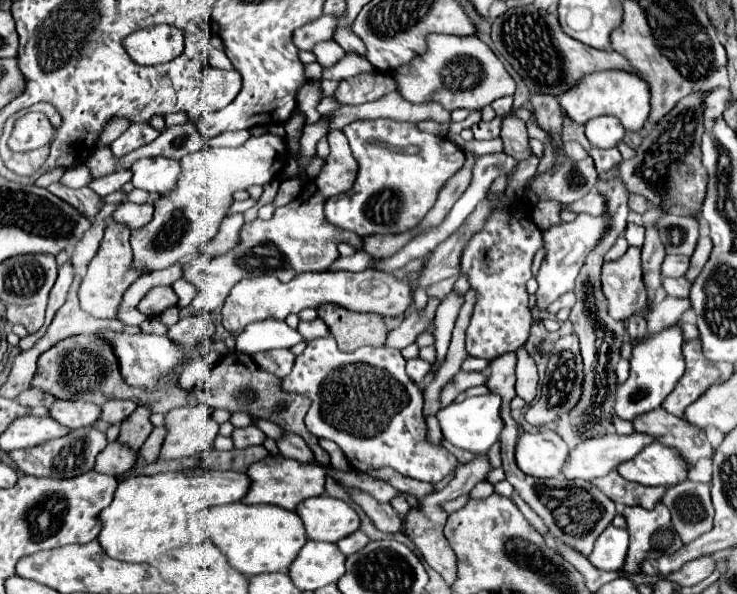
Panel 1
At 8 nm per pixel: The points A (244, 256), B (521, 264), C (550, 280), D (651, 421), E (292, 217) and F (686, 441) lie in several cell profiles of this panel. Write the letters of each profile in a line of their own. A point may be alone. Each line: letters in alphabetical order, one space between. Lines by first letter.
A E
B
C
D F

